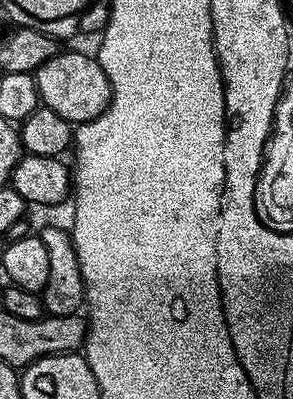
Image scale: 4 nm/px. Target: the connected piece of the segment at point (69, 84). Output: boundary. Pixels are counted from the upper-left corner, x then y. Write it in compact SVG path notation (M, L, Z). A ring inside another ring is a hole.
M64 51L49 58L34 73L38 98L44 108L54 111L66 123L88 123L108 107L111 86L94 56L89 57L77 51Z

